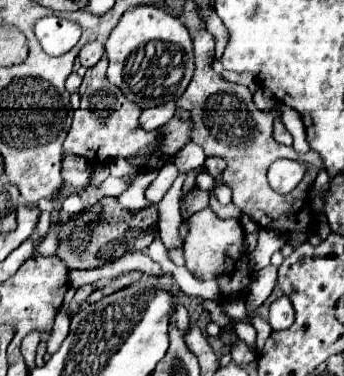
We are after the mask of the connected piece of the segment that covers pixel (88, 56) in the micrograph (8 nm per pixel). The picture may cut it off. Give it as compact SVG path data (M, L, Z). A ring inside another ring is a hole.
M91 41L91 43L83 45L83 49L79 53L79 61L83 67L93 67L101 57L103 57L103 45L99 41Z

